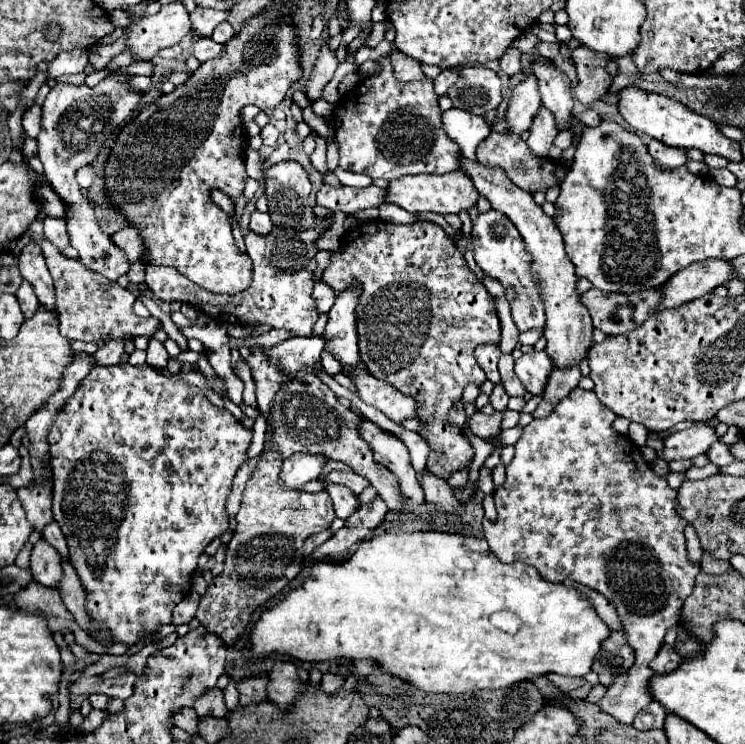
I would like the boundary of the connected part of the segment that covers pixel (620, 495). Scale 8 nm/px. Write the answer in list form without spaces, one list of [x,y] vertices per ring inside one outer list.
[[[576,387],[550,417],[528,423],[516,443],[514,461],[506,467],[506,483],[494,493],[498,517],[494,521],[484,519],[482,527],[492,553],[502,563],[520,561],[534,567],[544,581],[564,583],[570,579],[610,599],[620,615],[624,637],[636,651],[636,661],[608,685],[598,707],[618,723],[632,725],[636,713],[650,703],[648,681],[654,671],[648,663],[662,647],[666,629],[678,625],[678,609],[692,593],[700,565],[690,563],[686,557],[686,521],[676,517],[676,491],[668,487],[664,477],[652,473],[634,443],[612,429],[614,419],[616,415],[598,401],[594,391]]]

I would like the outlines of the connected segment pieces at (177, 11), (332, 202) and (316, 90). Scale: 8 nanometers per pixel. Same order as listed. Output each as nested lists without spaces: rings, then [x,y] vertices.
[[[180,1],[162,5],[162,9],[134,23],[124,41],[126,51],[134,61],[156,61],[158,53],[166,47],[178,45],[190,33],[190,17]]]
[[[322,185],[322,189],[316,195],[316,203],[326,207],[330,213],[336,211],[344,211],[344,213],[352,213],[352,211],[362,211],[368,207],[378,207],[382,205],[382,197],[384,197],[384,189],[370,185],[364,189],[356,189],[356,187],[330,187],[330,185]]]
[[[328,45],[322,47],[320,57],[310,73],[310,79],[306,83],[306,97],[310,101],[318,101],[322,97],[322,89],[330,83],[330,79],[334,77],[334,71],[338,67],[338,59],[336,55],[328,49]]]

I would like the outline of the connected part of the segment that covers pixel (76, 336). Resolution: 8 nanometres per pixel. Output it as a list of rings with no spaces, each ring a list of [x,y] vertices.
[[[42,241],[42,255],[54,277],[56,287],[56,313],[60,321],[60,335],[70,341],[100,341],[100,339],[124,339],[136,335],[152,335],[160,329],[158,319],[136,317],[132,313],[134,295],[120,287],[116,281],[106,281],[98,273],[90,273],[78,259],[66,259],[50,241]]]

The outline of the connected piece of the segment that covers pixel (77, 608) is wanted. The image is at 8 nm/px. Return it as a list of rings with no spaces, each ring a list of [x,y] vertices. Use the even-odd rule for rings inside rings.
[[[62,559],[62,569],[64,569],[64,577],[58,583],[58,591],[62,593],[62,601],[66,605],[66,609],[74,615],[76,623],[82,629],[88,629],[88,625],[92,623],[90,617],[86,617],[86,595],[82,591],[82,583],[78,581],[78,575],[74,573],[74,567],[68,563],[68,559]]]

